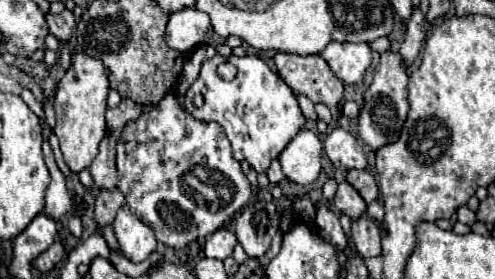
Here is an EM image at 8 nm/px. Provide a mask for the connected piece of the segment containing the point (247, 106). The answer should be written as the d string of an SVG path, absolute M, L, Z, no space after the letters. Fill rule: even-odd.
M216 54L214 58L206 60L202 64L200 76L184 96L184 106L186 112L198 118L200 122L218 122L232 144L234 160L238 162L246 160L250 168L254 168L258 174L270 168L270 162L280 156L280 152L288 146L288 142L296 136L296 132L304 128L306 122L290 86L286 86L286 82L276 72L272 72L270 66L258 56L222 58L220 54ZM222 62L236 64L238 74L232 82L224 82L216 74L218 64ZM194 94L204 96L202 108L196 108L192 104Z

